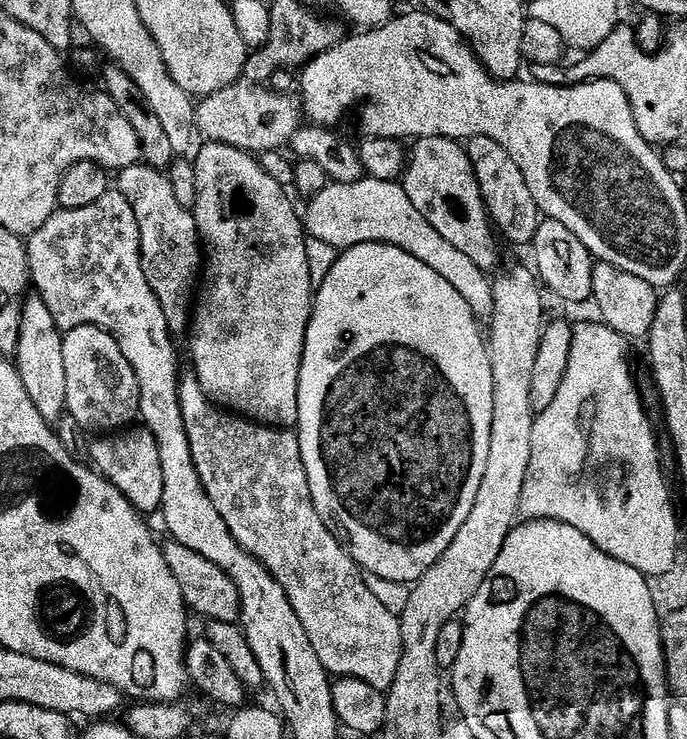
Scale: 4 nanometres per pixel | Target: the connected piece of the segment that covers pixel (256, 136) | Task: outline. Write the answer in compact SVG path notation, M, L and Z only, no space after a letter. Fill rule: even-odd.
M244 82L203 97L196 109L196 124L203 137L211 143L234 146L253 154L283 149L301 125L302 112L297 101L295 104L282 94L266 90Z

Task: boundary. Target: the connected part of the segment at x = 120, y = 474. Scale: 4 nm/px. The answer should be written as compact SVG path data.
M138 426L138 440L134 446L134 454L130 454L130 430L121 430L115 434L104 434L96 438L88 448L88 456L91 467L105 480L110 481L136 507L137 512L149 514L148 512L161 511L160 503L164 489L162 458L158 454L156 436L151 430L145 426Z

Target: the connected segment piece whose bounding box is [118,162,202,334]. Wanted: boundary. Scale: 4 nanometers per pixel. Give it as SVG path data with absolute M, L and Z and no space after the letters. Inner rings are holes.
M141 162L129 168L119 169L118 191L133 207L148 206L148 214L140 217L140 254L144 257L144 269L158 302L166 314L166 322L173 333L187 333L190 328L190 309L198 292L198 277L202 272L202 241L200 227L193 213L176 197L176 188L167 180L161 169ZM174 254L180 254L180 262L172 262Z

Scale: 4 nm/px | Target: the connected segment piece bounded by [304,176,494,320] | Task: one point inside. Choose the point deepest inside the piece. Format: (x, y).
(369, 211)

